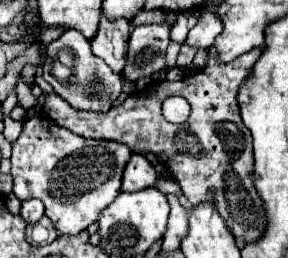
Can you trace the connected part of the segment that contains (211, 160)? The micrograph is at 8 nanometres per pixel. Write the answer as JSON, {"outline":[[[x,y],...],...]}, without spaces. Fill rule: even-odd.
{"outline":[[[211,46],[209,48],[209,62],[205,64],[205,68],[193,70],[191,74],[187,74],[185,78],[175,80],[175,82],[163,80],[163,82],[159,82],[159,90],[151,88],[151,90],[137,92],[135,96],[129,96],[123,104],[111,108],[107,114],[87,112],[87,122],[81,120],[83,116],[79,116],[77,124],[73,124],[73,126],[77,126],[77,128],[83,126],[83,136],[85,138],[117,140],[117,142],[127,144],[133,152],[153,152],[175,174],[183,194],[189,198],[191,204],[197,204],[197,202],[205,200],[207,192],[215,190],[215,204],[217,204],[217,210],[221,212],[221,216],[225,218],[227,228],[233,232],[235,238],[243,238],[245,242],[253,242],[265,230],[265,210],[263,210],[261,198],[257,196],[257,190],[253,186],[251,134],[249,134],[249,128],[241,120],[237,94],[239,94],[241,84],[251,76],[251,70],[253,70],[253,66],[255,66],[255,62],[259,60],[261,54],[263,54],[263,48],[257,48],[257,50],[241,54],[241,58],[235,58],[229,64],[223,64],[217,58],[217,50],[213,50],[213,46]],[[169,96],[183,96],[191,104],[191,116],[189,116],[187,122],[171,124],[171,122],[165,120],[165,116],[161,114],[161,104]]]}

